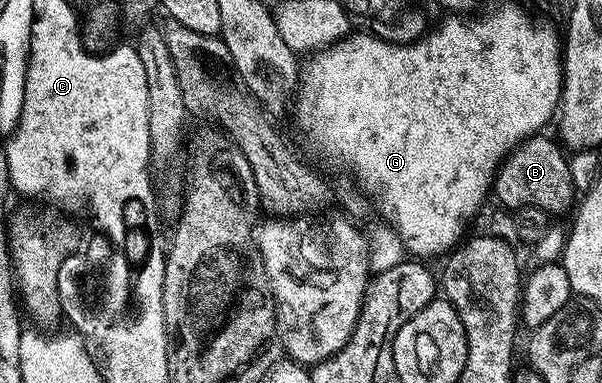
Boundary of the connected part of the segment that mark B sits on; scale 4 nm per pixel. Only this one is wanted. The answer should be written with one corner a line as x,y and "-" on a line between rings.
531,137
521,145
514,148
509,155
502,161
502,166
498,172
494,174
494,182
492,184
492,195
499,199
506,207
526,207
531,203
532,208
539,212
544,211
566,211
575,206
576,188
572,178
572,167
566,164
566,159
560,152
554,151
554,147
548,140
543,137

